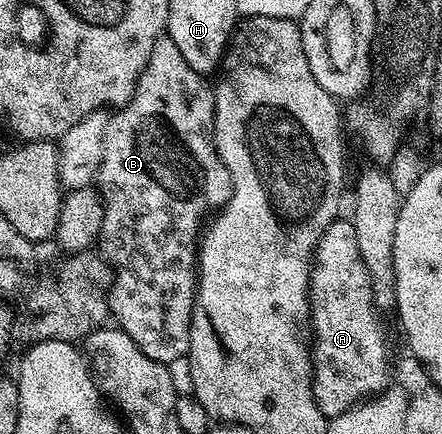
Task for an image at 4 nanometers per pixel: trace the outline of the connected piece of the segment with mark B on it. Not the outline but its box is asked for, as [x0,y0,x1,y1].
[94,34,232,366]

